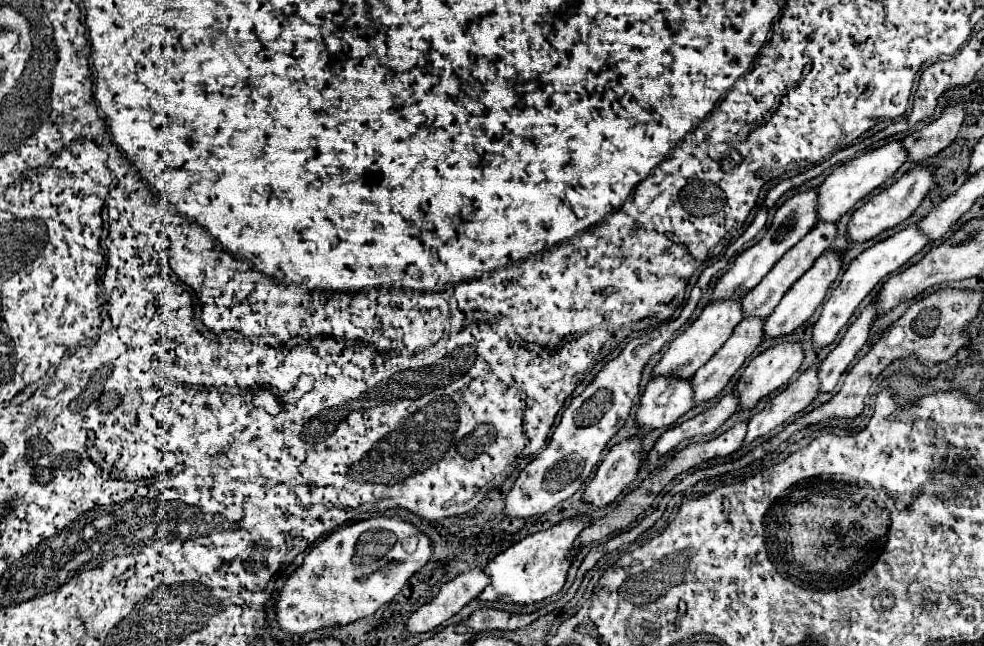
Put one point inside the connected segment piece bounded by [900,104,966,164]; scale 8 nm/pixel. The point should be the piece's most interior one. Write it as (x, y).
(931, 139)

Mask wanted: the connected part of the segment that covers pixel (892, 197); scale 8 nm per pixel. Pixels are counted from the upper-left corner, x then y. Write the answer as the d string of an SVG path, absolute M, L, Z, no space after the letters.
M918 166L914 170L910 170L908 174L904 174L898 182L894 182L890 188L882 190L878 196L870 198L864 206L860 206L848 226L846 226L846 236L848 236L848 246L852 244L858 244L858 242L866 242L866 240L872 240L876 236L880 236L882 232L890 230L890 228L896 228L900 222L904 222L906 218L910 218L914 214L914 210L920 206L920 202L924 200L924 196L928 194L928 188L932 186L934 182L934 174L932 170L924 168L924 166Z

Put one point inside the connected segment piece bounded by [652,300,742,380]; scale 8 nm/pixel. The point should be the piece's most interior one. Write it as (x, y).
(702, 339)

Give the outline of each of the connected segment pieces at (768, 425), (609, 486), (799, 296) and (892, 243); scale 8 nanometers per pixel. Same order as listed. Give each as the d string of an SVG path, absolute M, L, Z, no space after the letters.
M818 364L812 366L810 370L802 372L798 376L798 380L790 382L782 392L778 392L774 398L770 398L766 402L764 410L760 410L748 422L748 432L742 442L742 448L750 446L756 438L766 436L774 428L782 426L788 418L792 418L792 414L798 414L810 406L810 402L816 398L816 392L818 392L816 368L818 368Z
M624 440L616 444L600 462L596 476L586 484L582 502L596 508L606 508L616 502L616 498L630 486L642 464L640 440Z
M826 252L822 254L814 266L794 282L794 286L784 294L784 298L780 300L780 304L774 308L774 312L766 318L764 322L764 340L770 340L770 338L782 338L782 336L790 336L796 328L800 328L812 314L814 310L822 304L824 296L826 296L826 290L828 286L836 280L838 272L840 272L840 266L842 266L842 260L838 258L836 252Z
M912 224L908 228L904 228L902 232L876 242L872 248L868 248L866 252L862 252L858 258L852 260L852 264L848 266L848 270L844 272L840 284L832 290L830 298L826 300L826 304L822 306L822 314L818 318L818 322L812 328L812 346L814 348L824 348L828 344L832 344L840 332L840 328L852 318L854 310L858 308L858 304L884 280L884 276L896 272L900 266L904 266L914 254L918 254L924 246L926 246L926 236L920 234L918 226Z

